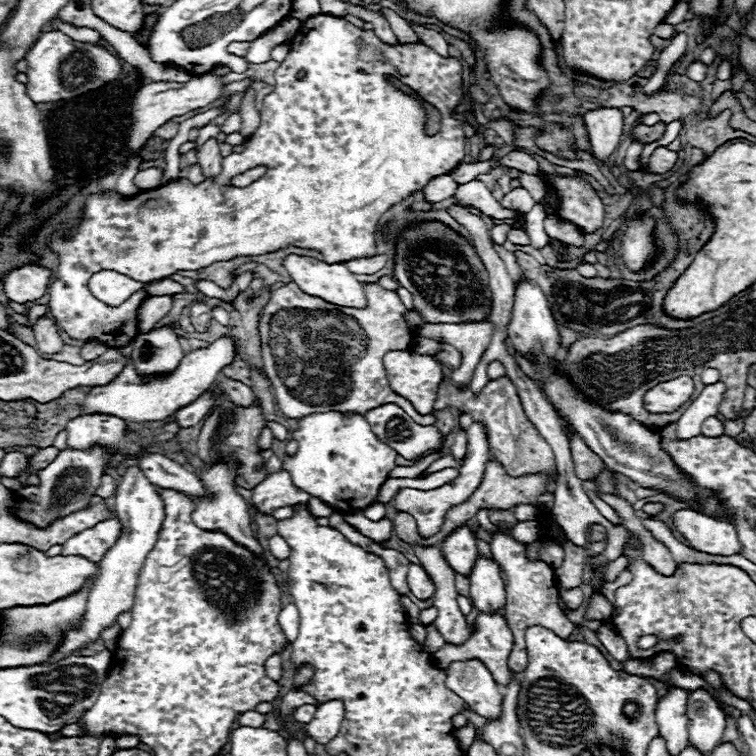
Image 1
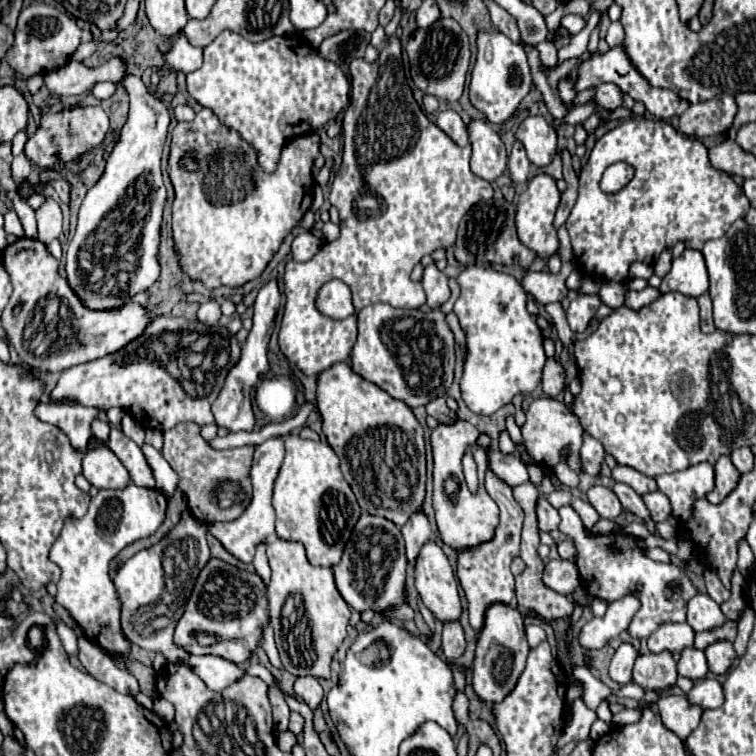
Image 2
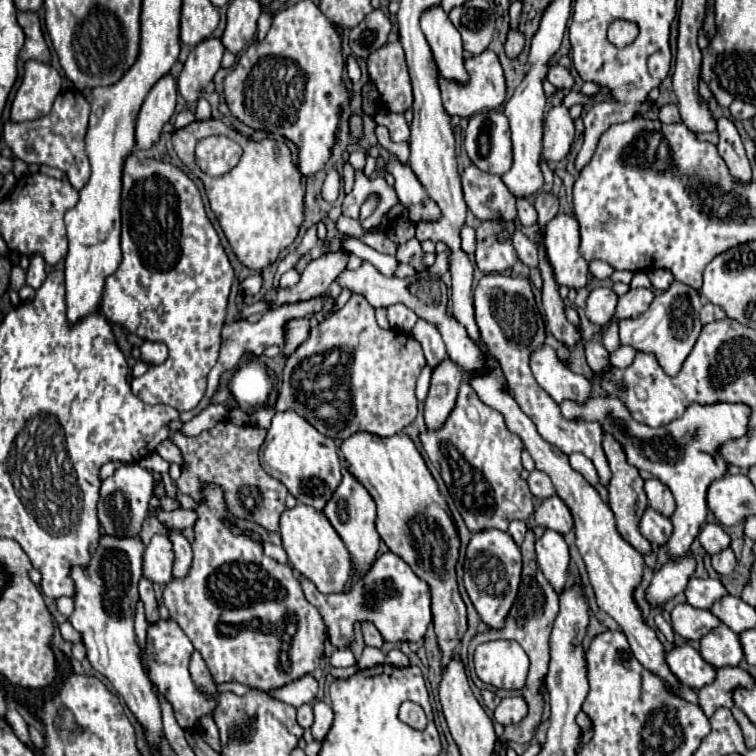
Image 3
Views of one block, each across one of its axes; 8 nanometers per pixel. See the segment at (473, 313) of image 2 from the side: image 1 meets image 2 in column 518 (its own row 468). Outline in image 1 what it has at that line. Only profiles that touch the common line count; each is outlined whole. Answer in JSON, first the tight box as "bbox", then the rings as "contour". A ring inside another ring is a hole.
{"bbox":[282,412,396,512],"contour":[[[316,412],[298,420],[298,428],[292,432],[292,440],[298,442],[296,456],[286,456],[282,468],[290,472],[294,484],[312,496],[318,496],[322,502],[332,506],[338,512],[358,512],[376,502],[380,486],[388,480],[388,474],[396,468],[396,452],[382,444],[380,438],[372,432],[364,414],[346,414],[346,412]]]}

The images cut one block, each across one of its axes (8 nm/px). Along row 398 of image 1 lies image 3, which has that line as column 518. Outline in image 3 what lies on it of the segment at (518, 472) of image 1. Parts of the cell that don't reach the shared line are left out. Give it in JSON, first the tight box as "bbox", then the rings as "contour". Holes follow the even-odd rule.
{"bbox":[420,382,534,534],"contour":[[[468,382],[460,384],[456,406],[454,406],[452,414],[448,416],[446,424],[438,432],[426,430],[424,434],[420,434],[420,440],[424,444],[424,450],[430,456],[432,464],[438,464],[440,476],[442,476],[444,484],[448,486],[448,492],[454,498],[454,504],[472,534],[482,532],[482,530],[492,530],[492,528],[506,532],[508,524],[512,520],[526,520],[534,512],[532,492],[528,490],[526,480],[520,478],[520,472],[524,470],[522,462],[520,462],[520,452],[524,448],[522,440],[506,428],[504,418],[498,410],[486,406],[476,396],[474,388]]]}

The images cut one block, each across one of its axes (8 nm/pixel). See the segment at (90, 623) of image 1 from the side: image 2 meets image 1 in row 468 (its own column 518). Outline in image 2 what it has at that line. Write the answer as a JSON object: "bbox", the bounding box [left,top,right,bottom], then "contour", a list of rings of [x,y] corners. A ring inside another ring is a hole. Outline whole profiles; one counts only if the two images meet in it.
{"bbox":[516,116,556,166],"contour":[[[528,116],[516,130],[516,140],[524,144],[530,162],[548,166],[556,154],[556,130],[542,116]]]}

